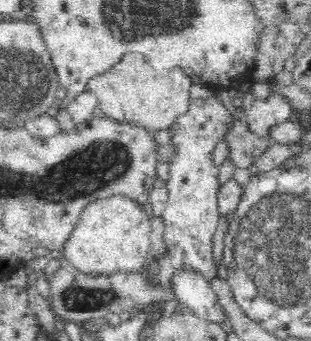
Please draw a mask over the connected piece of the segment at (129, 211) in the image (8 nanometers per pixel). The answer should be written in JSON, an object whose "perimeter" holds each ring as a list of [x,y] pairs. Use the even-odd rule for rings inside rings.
{"perimeter":[[[110,194],[104,198],[90,200],[82,209],[76,226],[63,245],[66,258],[82,272],[139,274],[145,272],[148,263],[150,210],[146,204],[126,196]]]}

